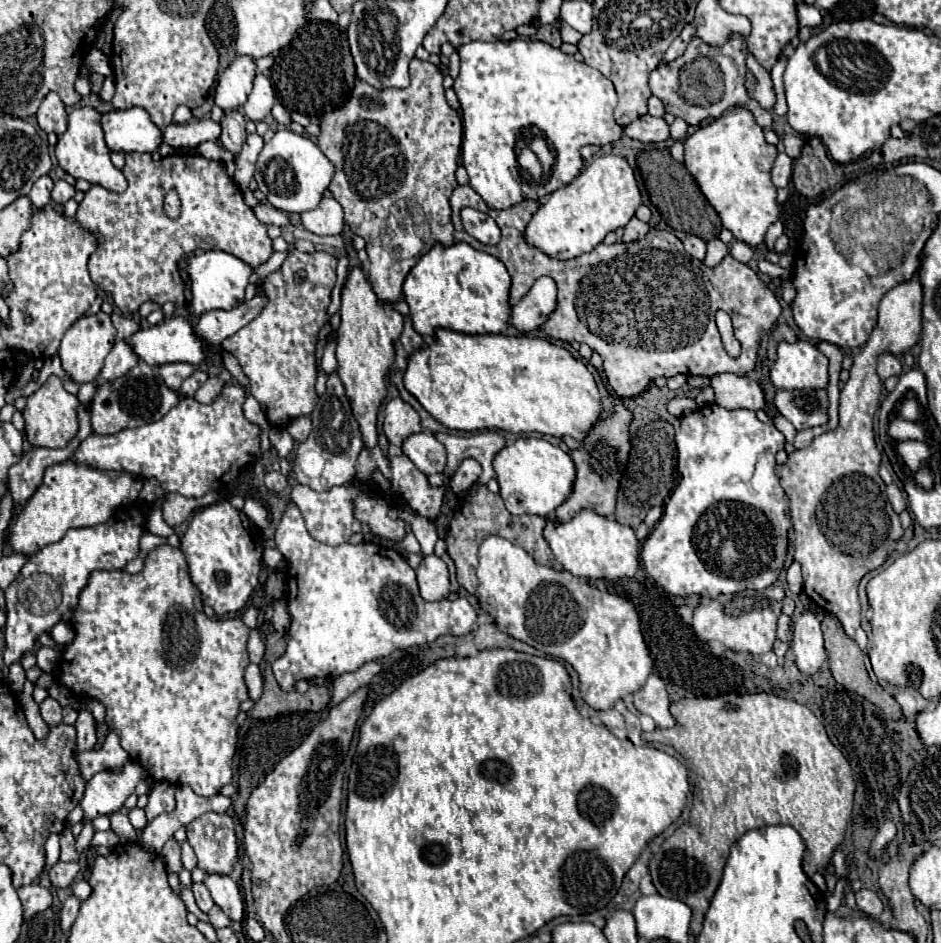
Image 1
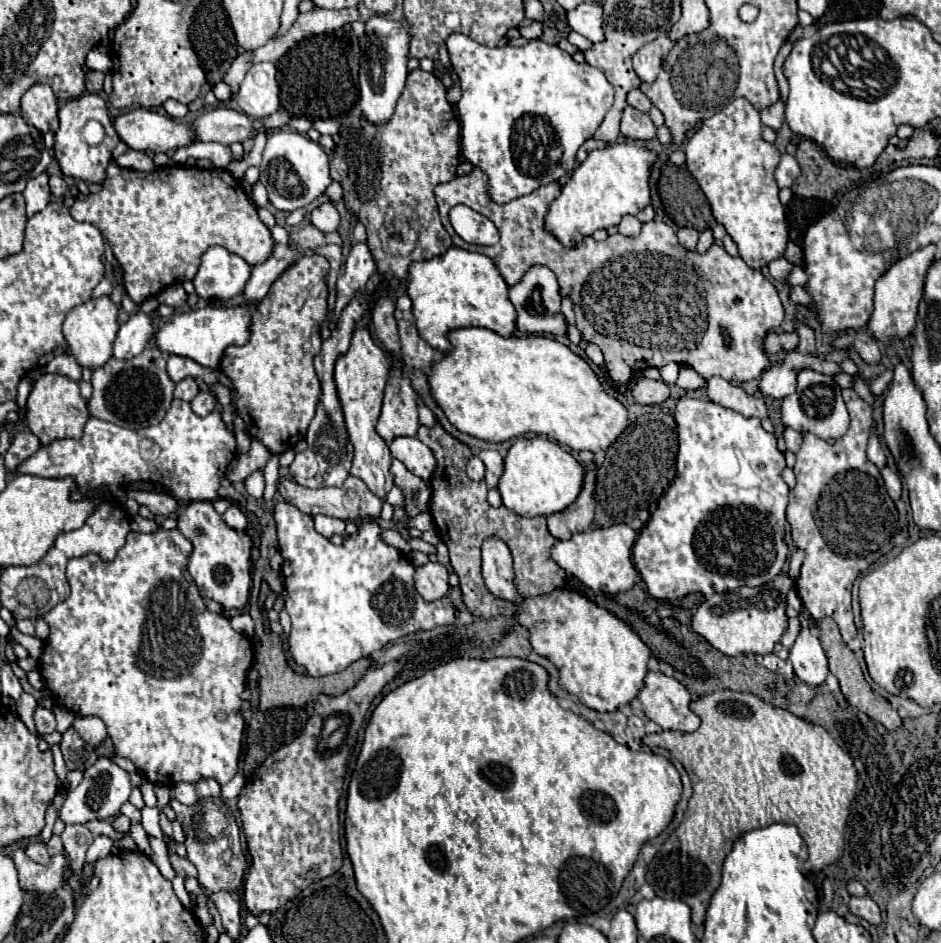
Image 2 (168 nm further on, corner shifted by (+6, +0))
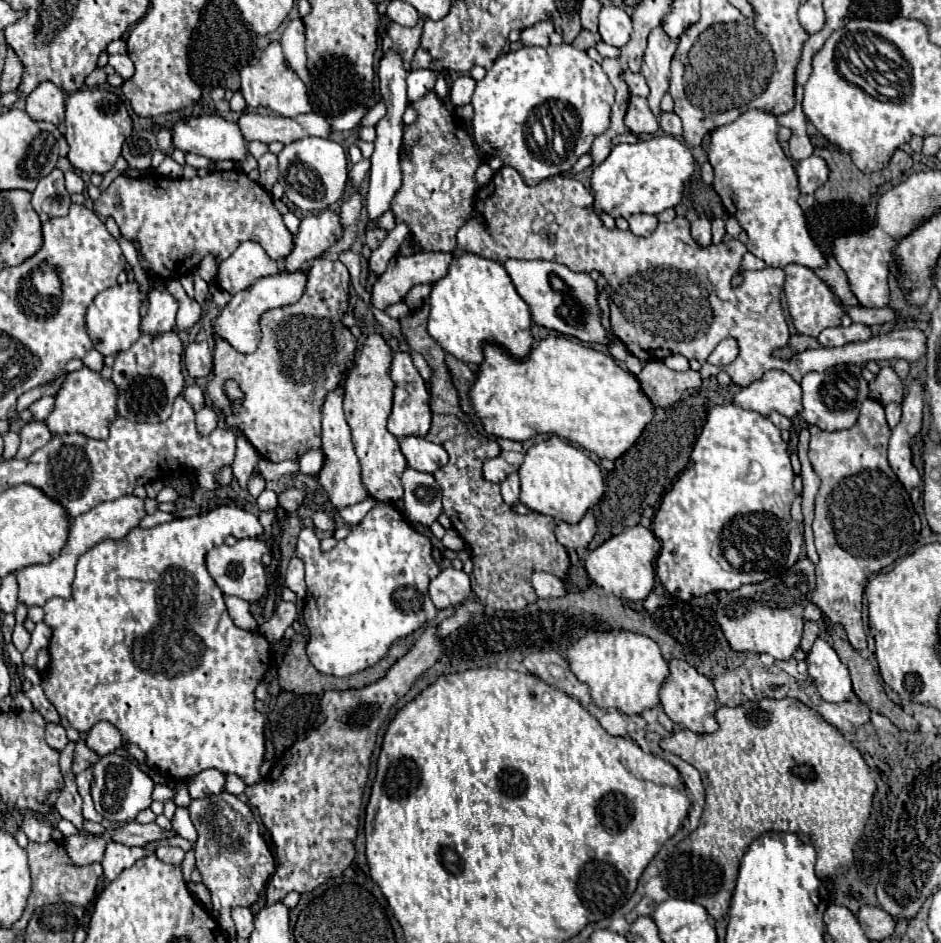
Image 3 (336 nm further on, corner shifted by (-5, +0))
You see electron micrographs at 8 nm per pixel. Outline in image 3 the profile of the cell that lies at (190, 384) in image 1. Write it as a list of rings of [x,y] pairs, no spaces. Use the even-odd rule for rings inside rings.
[[[190,385],[190,387],[184,389],[184,399],[190,401],[190,407],[194,411],[198,411],[204,405],[204,391],[200,387],[196,387],[196,385]]]

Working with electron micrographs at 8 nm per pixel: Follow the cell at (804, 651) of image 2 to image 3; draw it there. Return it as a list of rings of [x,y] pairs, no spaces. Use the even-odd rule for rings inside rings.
[[[818,639],[806,657],[810,677],[824,701],[842,703],[850,699],[852,683],[848,667],[838,659],[836,651],[822,639]]]

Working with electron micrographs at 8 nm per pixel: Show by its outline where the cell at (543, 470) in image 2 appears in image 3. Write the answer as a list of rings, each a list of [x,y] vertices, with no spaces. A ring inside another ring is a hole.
[[[556,435],[532,445],[518,473],[522,481],[520,501],[536,513],[566,523],[578,523],[586,515],[586,511],[600,501],[604,493],[604,479],[600,467],[584,451],[576,449],[574,445]]]

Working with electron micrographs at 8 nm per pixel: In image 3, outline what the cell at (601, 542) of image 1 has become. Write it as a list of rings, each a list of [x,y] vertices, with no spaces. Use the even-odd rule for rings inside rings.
[[[642,525],[630,527],[606,543],[602,543],[598,549],[588,551],[586,557],[586,571],[590,579],[600,585],[604,591],[614,593],[616,597],[630,599],[630,601],[644,601],[656,583],[654,573],[654,561],[660,551],[660,541],[650,529],[644,529]]]

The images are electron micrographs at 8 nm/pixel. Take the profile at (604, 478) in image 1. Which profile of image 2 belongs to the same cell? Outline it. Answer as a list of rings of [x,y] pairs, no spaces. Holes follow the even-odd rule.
[[[589,463],[583,477],[583,487],[579,497],[563,511],[547,517],[549,533],[557,539],[569,539],[575,531],[585,531],[595,519],[595,469],[597,463]]]

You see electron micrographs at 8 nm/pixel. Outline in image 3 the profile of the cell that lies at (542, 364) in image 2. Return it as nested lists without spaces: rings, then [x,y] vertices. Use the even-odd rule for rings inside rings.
[[[546,337],[530,353],[526,361],[512,359],[498,345],[484,345],[484,363],[480,365],[478,379],[470,391],[472,405],[484,423],[484,429],[494,437],[512,441],[528,441],[536,433],[552,433],[582,449],[596,453],[600,459],[618,459],[642,435],[642,429],[654,415],[654,405],[644,395],[640,381],[622,369],[614,357],[604,355],[592,347],[584,347],[566,337]]]

